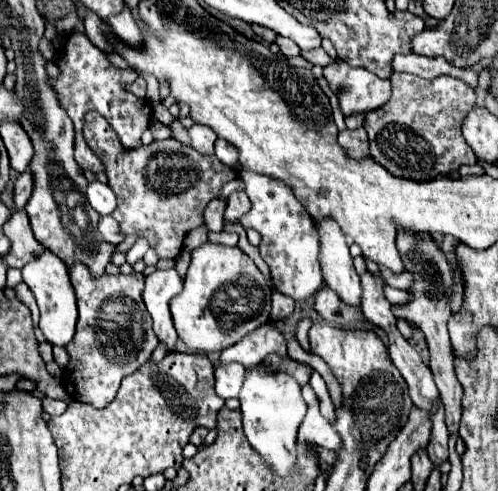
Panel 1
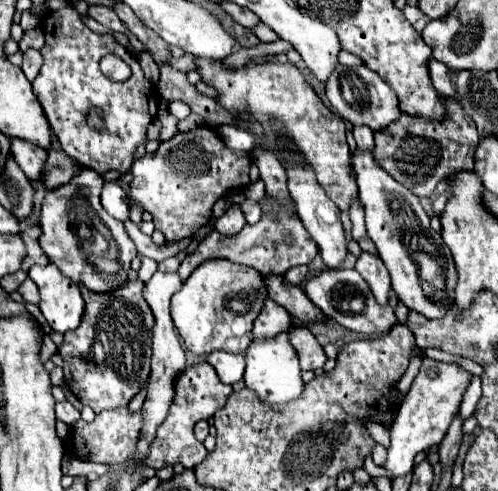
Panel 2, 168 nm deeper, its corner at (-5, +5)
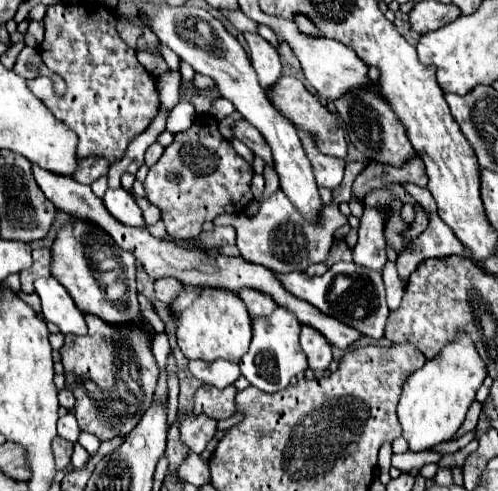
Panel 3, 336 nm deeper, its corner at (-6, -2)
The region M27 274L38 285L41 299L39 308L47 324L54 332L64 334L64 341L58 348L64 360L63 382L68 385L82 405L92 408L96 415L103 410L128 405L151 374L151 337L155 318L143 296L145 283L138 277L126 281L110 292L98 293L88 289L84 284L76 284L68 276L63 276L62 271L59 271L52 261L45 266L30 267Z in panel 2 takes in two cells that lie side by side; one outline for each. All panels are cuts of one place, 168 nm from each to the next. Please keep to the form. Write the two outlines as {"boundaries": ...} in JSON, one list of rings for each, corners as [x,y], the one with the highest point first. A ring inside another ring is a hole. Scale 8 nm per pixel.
{"boundaries":[[[[52,261],[45,266],[30,267],[27,274],[38,285],[39,308],[50,328],[60,334],[78,328],[85,307],[79,285],[63,276]]],[[[140,278],[128,280],[110,292],[98,293],[84,284],[79,285],[85,302],[83,318],[78,328],[63,335],[64,341],[58,352],[64,360],[63,382],[72,390],[82,405],[92,408],[96,415],[107,409],[116,409],[128,405],[151,374],[152,327],[155,318],[152,309],[143,296],[144,282]]]]}

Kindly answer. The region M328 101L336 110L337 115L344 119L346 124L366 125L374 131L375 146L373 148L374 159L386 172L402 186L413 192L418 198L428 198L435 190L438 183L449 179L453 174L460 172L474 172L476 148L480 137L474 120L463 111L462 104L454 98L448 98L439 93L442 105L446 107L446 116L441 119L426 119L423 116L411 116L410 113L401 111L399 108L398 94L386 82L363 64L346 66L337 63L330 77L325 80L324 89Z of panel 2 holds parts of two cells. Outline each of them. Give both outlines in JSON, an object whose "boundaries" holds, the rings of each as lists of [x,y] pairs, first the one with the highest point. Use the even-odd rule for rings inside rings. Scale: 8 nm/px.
{"boundaries":[[[[337,63],[330,77],[325,80],[323,91],[337,115],[340,115],[346,124],[351,123],[353,127],[366,125],[372,128],[372,131],[378,131],[400,117],[398,94],[364,63],[354,66]]],[[[439,93],[442,105],[446,107],[446,116],[441,119],[426,119],[423,116],[411,116],[401,111],[398,120],[386,128],[374,131],[374,159],[386,172],[402,186],[413,192],[418,198],[428,198],[438,183],[460,172],[474,172],[476,148],[480,137],[474,120],[463,111],[462,104],[454,98]]]]}

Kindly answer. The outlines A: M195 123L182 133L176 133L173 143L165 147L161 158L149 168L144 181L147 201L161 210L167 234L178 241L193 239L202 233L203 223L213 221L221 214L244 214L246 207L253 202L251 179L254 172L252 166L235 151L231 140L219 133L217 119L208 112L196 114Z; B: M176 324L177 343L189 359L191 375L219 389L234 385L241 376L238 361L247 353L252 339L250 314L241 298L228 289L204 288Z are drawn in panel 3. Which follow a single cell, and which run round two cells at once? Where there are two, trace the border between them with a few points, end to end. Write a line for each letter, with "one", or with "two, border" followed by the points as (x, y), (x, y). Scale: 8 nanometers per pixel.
A: one
B: two, border (189, 360), (211, 361), (216, 358), (223, 358), (237, 363)

